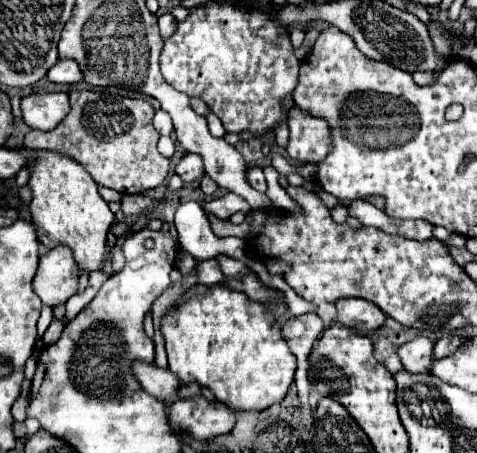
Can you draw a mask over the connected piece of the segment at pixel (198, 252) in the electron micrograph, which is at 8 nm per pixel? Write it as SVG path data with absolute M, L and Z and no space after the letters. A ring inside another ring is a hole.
M185 202L185 204L181 204L181 206L177 208L177 212L175 212L175 228L177 228L177 232L179 232L179 244L181 244L183 250L189 252L197 262L211 260L211 258L215 258L217 254L227 254L227 256L231 256L233 260L241 260L241 262L245 262L247 266L257 273L264 284L284 292L285 300L287 300L287 308L289 308L289 312L291 312L293 316L299 316L299 314L315 312L315 310L317 310L317 306L313 306L311 302L307 302L307 300L303 300L301 296L297 296L295 290L285 282L282 276L271 276L266 269L266 265L255 256L249 254L249 250L247 250L247 242L245 242L243 238L217 238L217 236L213 234L211 226L209 226L207 214L205 214L205 210L203 210L201 204L197 204L197 202Z

